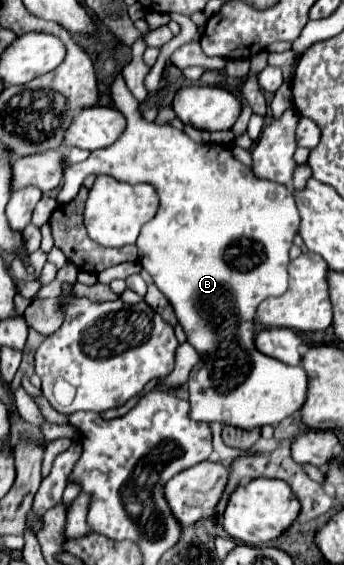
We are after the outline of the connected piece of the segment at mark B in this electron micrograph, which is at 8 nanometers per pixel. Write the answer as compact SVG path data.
M123 76L115 78L111 96L127 120L123 134L109 148L95 150L85 162L73 164L65 170L63 188L59 190L57 202L65 204L73 200L81 188L81 182L89 174L107 174L127 184L145 182L157 190L159 210L153 220L141 228L137 238L139 264L151 274L157 288L169 298L177 320L187 332L189 344L193 344L203 358L203 362L193 368L187 382L191 406L189 418L195 422L219 422L223 426L235 426L243 430L253 430L265 424L277 426L283 418L289 418L301 410L307 394L307 374L301 366L287 366L275 358L263 356L255 348L253 318L257 306L265 298L281 296L287 290L289 248L301 222L293 192L283 184L253 176L253 170L241 164L233 156L233 150L225 144L199 144L173 126L159 126L155 122L143 120L139 102L125 86Z

